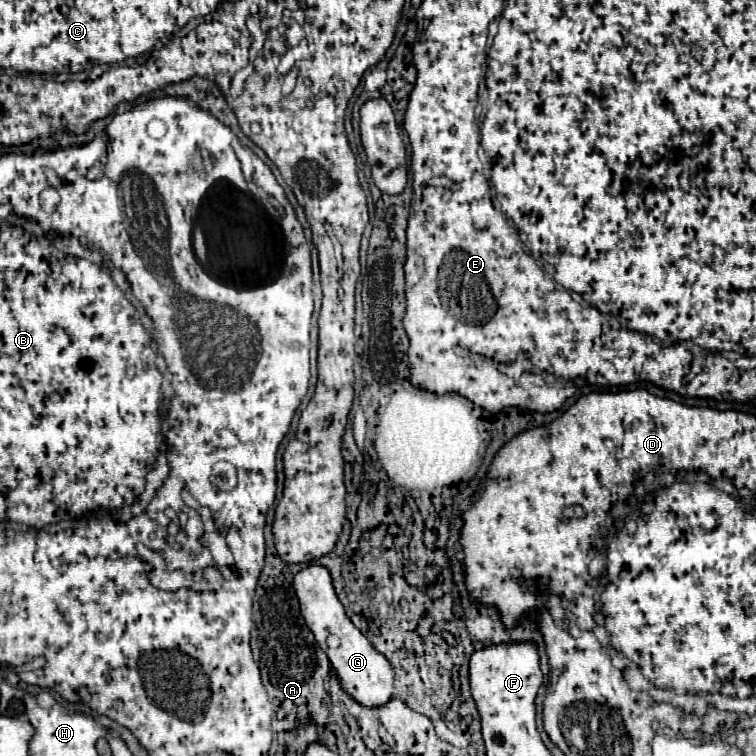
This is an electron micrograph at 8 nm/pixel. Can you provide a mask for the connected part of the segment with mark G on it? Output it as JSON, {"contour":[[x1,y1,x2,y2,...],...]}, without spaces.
{"contour":[[311,564,295,576,293,588,301,604,301,614,321,650,329,656,343,690,363,706,381,706,389,702,393,696,393,666,345,614,345,608,335,594,329,570,321,564]]}

